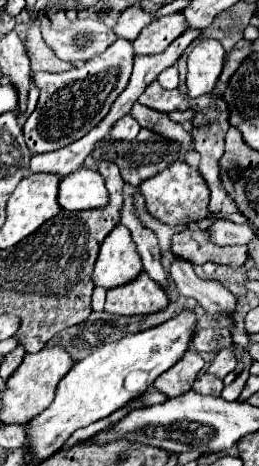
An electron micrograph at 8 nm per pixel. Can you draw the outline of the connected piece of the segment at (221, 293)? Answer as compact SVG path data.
M177 259L171 269L169 275L177 287L177 291L185 297L195 299L209 315L213 317L221 317L221 311L235 311L235 295L231 291L227 291L219 281L211 281L211 279L199 279L193 271L193 265L189 265L187 261Z

